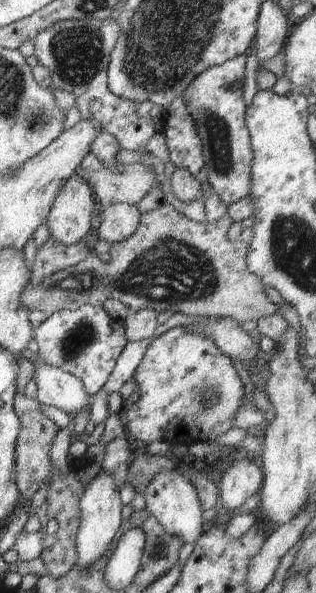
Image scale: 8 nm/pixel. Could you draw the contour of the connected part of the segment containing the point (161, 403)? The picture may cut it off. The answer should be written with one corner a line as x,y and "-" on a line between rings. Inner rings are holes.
181,326
153,339
135,370
134,379
139,399
128,408
126,429
130,439
139,439
146,444
159,440
187,445
196,441
213,441
233,427
235,414
243,408
244,388
234,362
217,349
211,337
205,333
191,333

